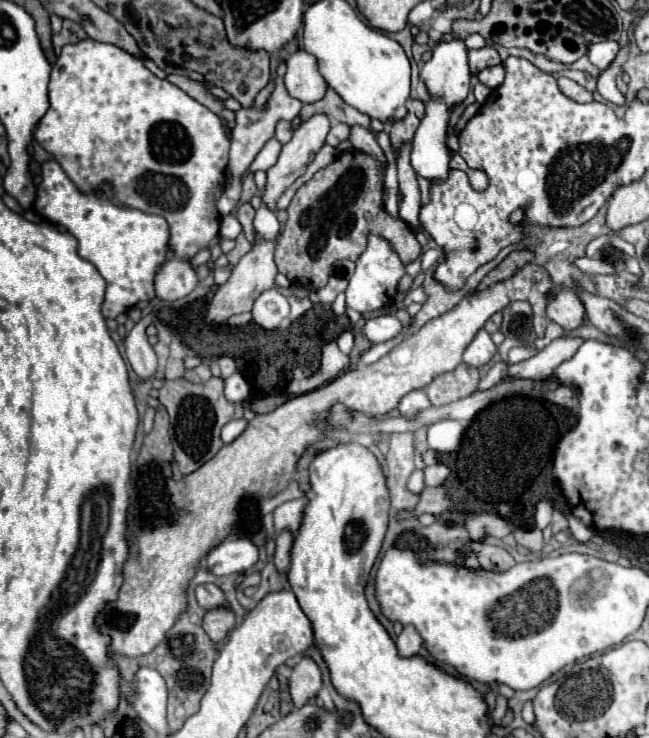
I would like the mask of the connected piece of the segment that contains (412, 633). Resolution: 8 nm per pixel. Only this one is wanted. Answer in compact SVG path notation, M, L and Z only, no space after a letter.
M405 626L403 632L397 636L395 644L397 644L397 650L399 650L399 656L403 658L411 658L411 656L417 656L419 650L421 650L421 638L417 634L417 630L413 626Z

